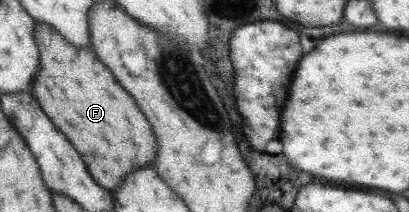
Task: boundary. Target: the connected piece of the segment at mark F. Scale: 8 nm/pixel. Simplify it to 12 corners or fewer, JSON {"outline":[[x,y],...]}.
{"outline":[[34,25],[32,95],[112,193],[156,151],[92,51]]}

